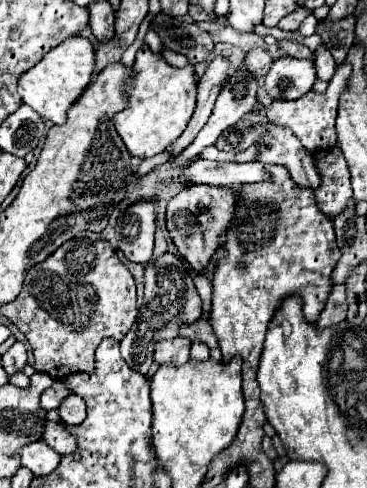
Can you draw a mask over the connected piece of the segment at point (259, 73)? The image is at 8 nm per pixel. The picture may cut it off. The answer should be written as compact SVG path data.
M252 49L244 59L244 67L256 77L264 77L270 71L272 63L274 63L274 57L270 57L266 49Z

